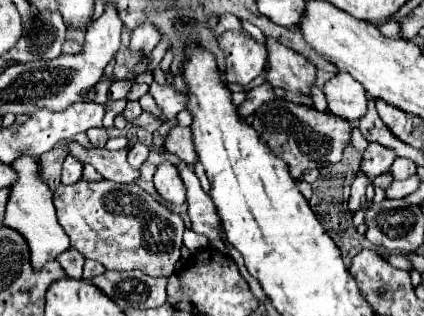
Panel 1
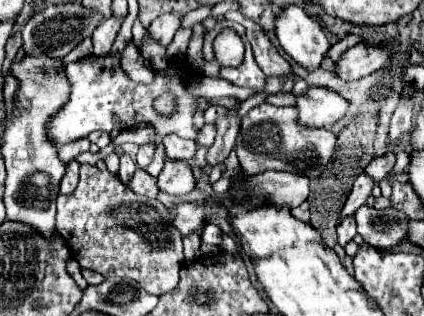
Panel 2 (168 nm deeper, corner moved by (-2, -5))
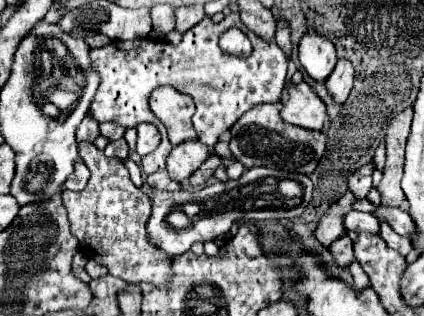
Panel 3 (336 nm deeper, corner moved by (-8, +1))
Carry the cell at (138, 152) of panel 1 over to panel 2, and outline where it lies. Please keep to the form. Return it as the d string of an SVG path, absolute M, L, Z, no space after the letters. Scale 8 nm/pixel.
M152 143L140 147L140 151L138 151L138 155L136 155L136 163L138 163L140 169L146 169L146 167L150 165L150 161L152 161L152 157L154 157L154 149L156 149L156 147L154 147Z

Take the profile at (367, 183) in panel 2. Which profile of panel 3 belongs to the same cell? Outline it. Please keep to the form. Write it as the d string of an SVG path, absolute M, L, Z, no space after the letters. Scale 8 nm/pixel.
M344 193L318 221L318 227L314 231L314 237L320 241L320 245L324 247L330 247L342 233L344 233L344 225L342 225L342 219L344 219L344 213L352 211L352 203L356 199L352 197L352 193Z

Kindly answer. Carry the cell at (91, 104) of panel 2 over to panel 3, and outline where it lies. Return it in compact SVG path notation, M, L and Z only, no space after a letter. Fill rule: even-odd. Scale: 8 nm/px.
M228 13L220 23L214 23L210 17L206 17L204 21L200 21L200 25L186 31L178 45L170 45L166 41L156 41L148 37L134 39L134 41L110 41L98 49L90 49L90 55L92 55L94 69L100 75L100 87L90 107L92 117L96 117L96 121L102 123L106 121L106 115L110 115L112 121L124 127L154 123L160 131L161 141L156 151L142 157L142 171L148 175L165 169L166 158L173 148L166 128L160 125L160 121L152 115L148 107L148 99L154 89L162 85L170 85L176 91L190 95L196 105L192 123L196 127L198 139L204 145L214 147L218 137L226 129L230 129L242 113L246 113L258 103L280 101L286 85L286 69L288 69L288 59L284 51L276 45L276 41L262 39L256 33L252 33L248 27L244 27L238 13ZM232 27L242 29L250 37L254 47L250 57L240 59L220 49L218 39L222 31Z

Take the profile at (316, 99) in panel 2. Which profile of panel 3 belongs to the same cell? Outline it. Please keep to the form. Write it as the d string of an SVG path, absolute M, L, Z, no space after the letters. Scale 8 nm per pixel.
M288 83L286 93L288 93L286 101L282 97L282 111L280 111L282 119L302 129L322 131L324 123L328 121L326 105L312 91L312 87L308 83L300 83L300 85Z

